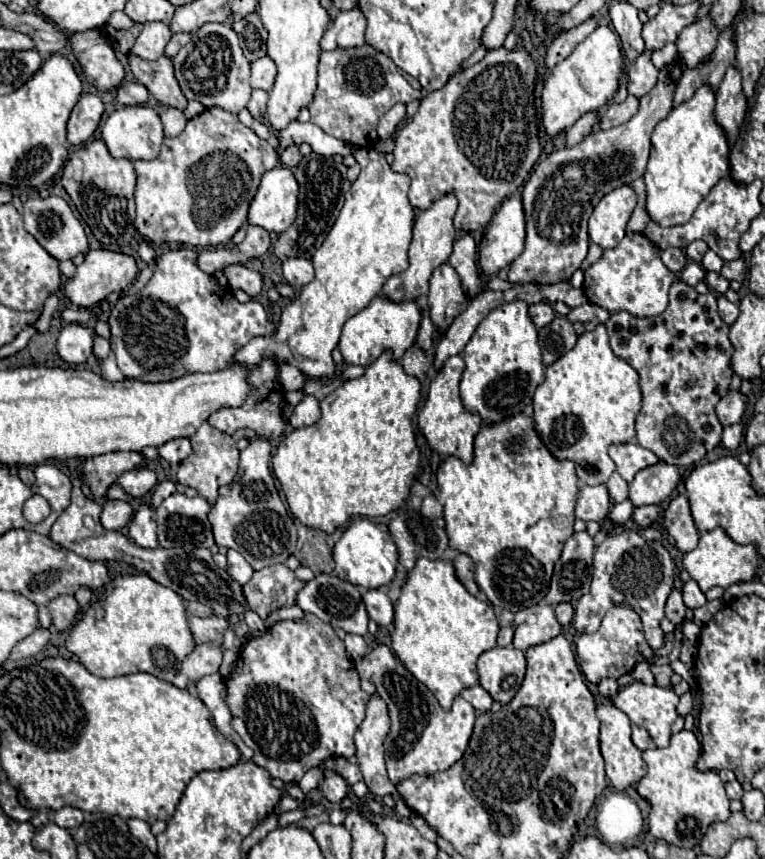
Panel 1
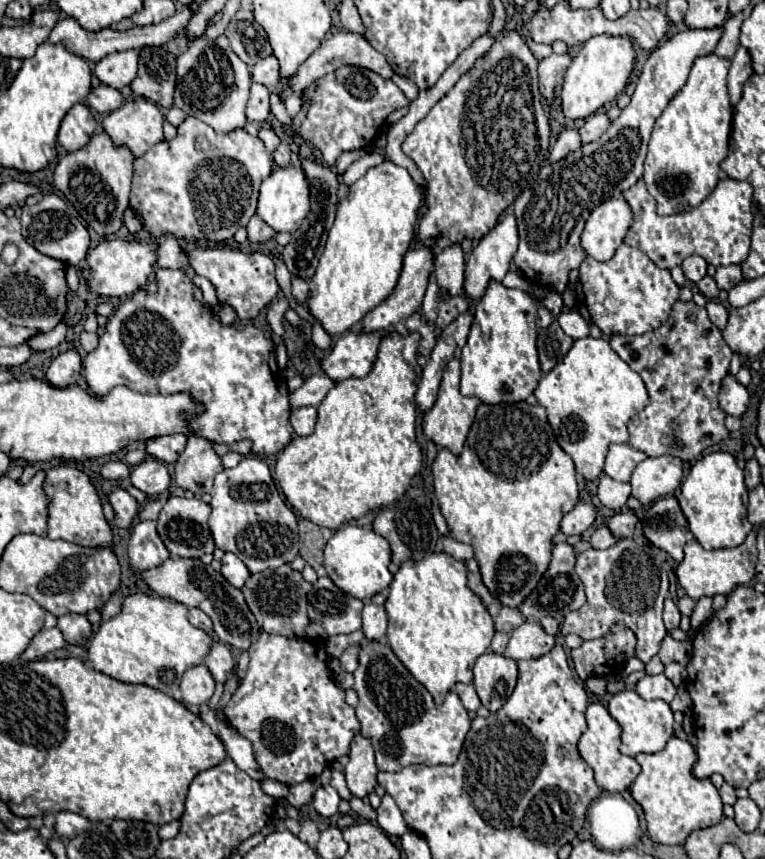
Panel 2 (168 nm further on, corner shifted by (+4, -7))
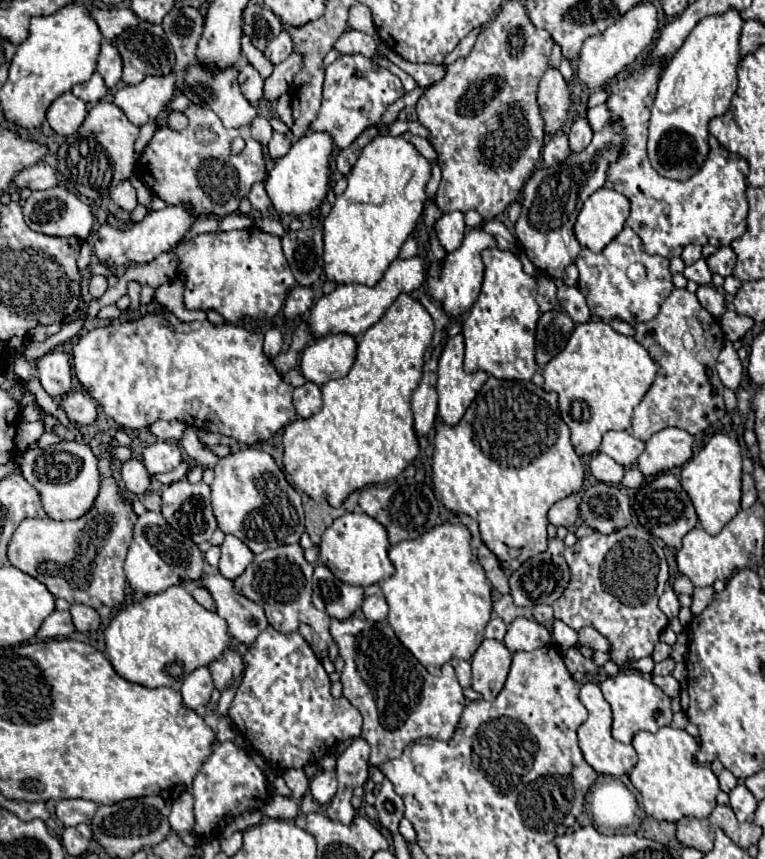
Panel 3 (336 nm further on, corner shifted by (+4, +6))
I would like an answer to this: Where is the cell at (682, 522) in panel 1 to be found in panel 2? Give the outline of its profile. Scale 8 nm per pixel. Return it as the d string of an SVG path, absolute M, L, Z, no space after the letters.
M675 496L655 500L641 522L649 542L665 550L675 562L683 560L683 546L693 540L693 534Z

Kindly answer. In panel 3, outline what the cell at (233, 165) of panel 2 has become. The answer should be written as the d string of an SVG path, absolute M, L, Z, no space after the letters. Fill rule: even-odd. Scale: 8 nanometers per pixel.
M189 105L183 115L189 119L187 127L181 131L159 127L149 141L147 149L141 153L137 161L137 177L149 187L149 191L163 199L167 205L191 205L193 213L215 215L215 217L227 217L237 211L239 201L247 197L251 191L251 185L265 179L265 151L263 145L251 139L251 129L239 127L239 129L227 129L219 121L219 117L203 109L199 105ZM203 125L217 133L215 141L199 143L195 139L195 129ZM241 135L245 139L245 149L239 155L231 153L233 139Z

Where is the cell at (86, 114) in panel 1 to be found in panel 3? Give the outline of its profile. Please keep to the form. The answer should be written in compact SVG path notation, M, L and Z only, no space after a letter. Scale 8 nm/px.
M63 93L53 105L47 109L47 123L59 135L73 135L77 133L79 125L87 117L87 105L73 93Z

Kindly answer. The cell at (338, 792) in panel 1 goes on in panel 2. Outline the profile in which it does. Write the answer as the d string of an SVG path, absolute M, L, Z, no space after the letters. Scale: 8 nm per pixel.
M321 786L321 788L317 788L317 792L313 796L313 808L323 818L335 816L339 802L341 802L341 798L339 798L339 794L337 794L337 790L333 786Z

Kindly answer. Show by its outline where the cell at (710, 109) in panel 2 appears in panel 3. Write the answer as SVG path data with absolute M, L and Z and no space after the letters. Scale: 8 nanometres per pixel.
M737 11L719 17L705 17L689 33L683 47L659 79L655 103L649 121L649 161L651 167L667 179L687 181L705 163L709 149L709 121L723 117L737 89L739 35L743 19Z

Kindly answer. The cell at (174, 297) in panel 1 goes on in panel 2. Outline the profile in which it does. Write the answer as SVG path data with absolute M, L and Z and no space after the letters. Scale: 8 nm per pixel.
M157 270L157 294L149 294L149 292L143 292L139 290L137 294L133 294L123 306L119 306L113 316L109 316L109 322L107 322L107 328L105 328L105 334L99 338L99 346L89 352L83 360L83 368L85 368L85 380L87 380L87 386L89 390L97 396L97 398L103 398L107 396L115 386L127 386L135 392L141 392L141 394L175 394L175 392L185 392L185 394L191 394L197 402L203 404L203 410L197 414L197 416L187 416L189 420L189 426L193 430L193 434L201 436L201 438L207 438L209 442L221 442L221 444L235 444L239 440L249 440L251 442L251 452L257 454L257 456L271 456L271 454L277 454L279 450L283 450L289 442L291 442L291 436L293 436L293 426L289 424L289 416L291 416L291 406L289 406L289 390L287 390L287 380L285 376L279 374L279 366L275 362L275 342L271 338L267 338L259 328L255 328L253 324L245 324L241 328L237 326L221 326L217 316L207 310L201 302L201 290L193 286L193 282L189 280L189 276L181 270Z

